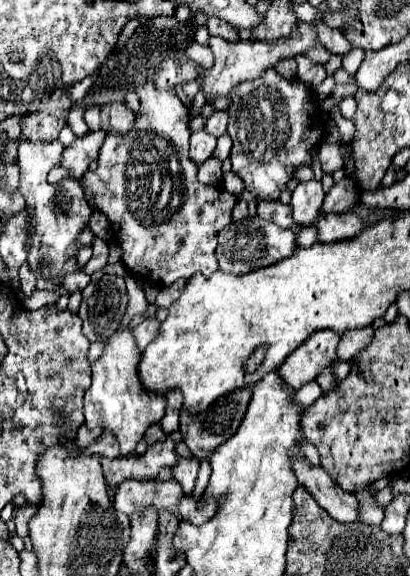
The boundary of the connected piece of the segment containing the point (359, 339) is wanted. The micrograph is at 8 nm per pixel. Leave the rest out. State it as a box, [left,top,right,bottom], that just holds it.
[335,325,373,361]

